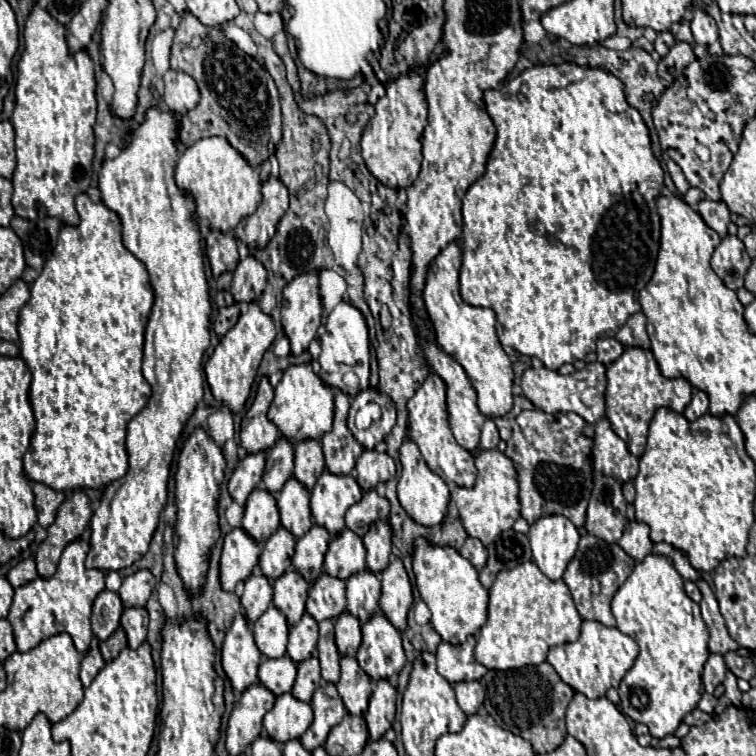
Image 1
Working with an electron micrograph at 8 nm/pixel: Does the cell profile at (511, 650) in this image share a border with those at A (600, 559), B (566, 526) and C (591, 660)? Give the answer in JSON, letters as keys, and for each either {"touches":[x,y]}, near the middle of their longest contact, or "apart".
{"A":{"touches":[573,599]},"B":{"touches":[543,572]},"C":{"touches":[566,641]}}

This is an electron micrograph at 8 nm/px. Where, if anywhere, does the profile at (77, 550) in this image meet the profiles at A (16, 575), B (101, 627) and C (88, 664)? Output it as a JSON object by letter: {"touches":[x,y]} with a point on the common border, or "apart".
{"A":{"touches":[27,581]},"B":{"touches":[91,610]},"C":{"touches":[89,646]}}

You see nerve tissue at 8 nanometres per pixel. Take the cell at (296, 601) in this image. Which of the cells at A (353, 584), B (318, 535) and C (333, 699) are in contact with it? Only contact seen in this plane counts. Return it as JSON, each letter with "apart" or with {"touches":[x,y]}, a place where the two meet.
{"A":"apart","B":{"touches":[301,576]},"C":"apart"}

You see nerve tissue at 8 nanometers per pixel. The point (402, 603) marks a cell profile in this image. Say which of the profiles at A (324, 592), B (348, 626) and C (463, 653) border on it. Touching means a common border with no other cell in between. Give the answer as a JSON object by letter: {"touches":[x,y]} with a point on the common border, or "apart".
{"A":"apart","B":"apart","C":"apart"}

